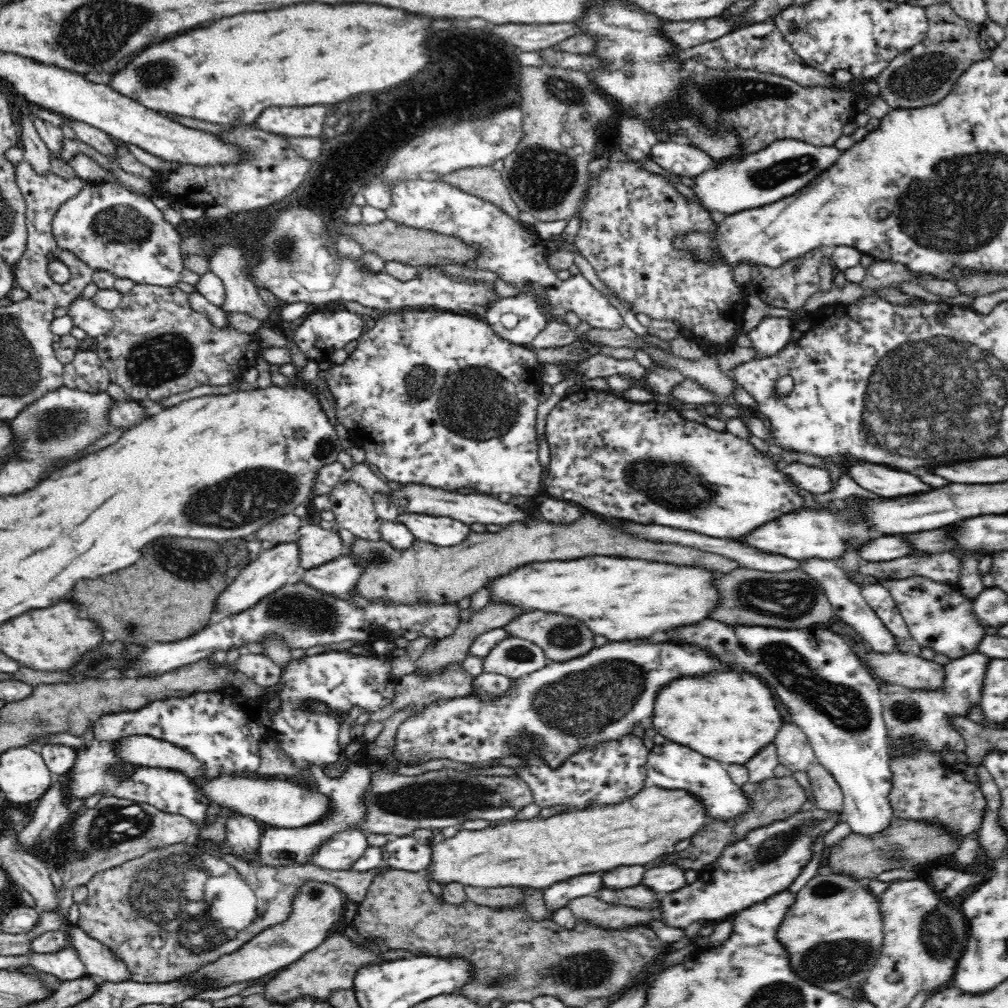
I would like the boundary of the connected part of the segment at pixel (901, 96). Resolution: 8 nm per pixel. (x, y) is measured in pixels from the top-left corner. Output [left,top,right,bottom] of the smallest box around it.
[873,4,997,109]

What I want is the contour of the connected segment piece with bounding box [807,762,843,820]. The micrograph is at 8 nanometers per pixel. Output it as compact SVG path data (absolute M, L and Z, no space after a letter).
M814 763L807 771L814 791L815 808L825 810L843 820L843 795L835 778L819 763Z

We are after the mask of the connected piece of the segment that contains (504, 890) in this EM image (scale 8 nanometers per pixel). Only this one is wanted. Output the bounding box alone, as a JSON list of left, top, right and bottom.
[463,885,522,907]

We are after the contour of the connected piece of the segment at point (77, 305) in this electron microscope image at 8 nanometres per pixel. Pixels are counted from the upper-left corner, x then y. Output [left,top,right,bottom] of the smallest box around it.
[67,297,113,338]

